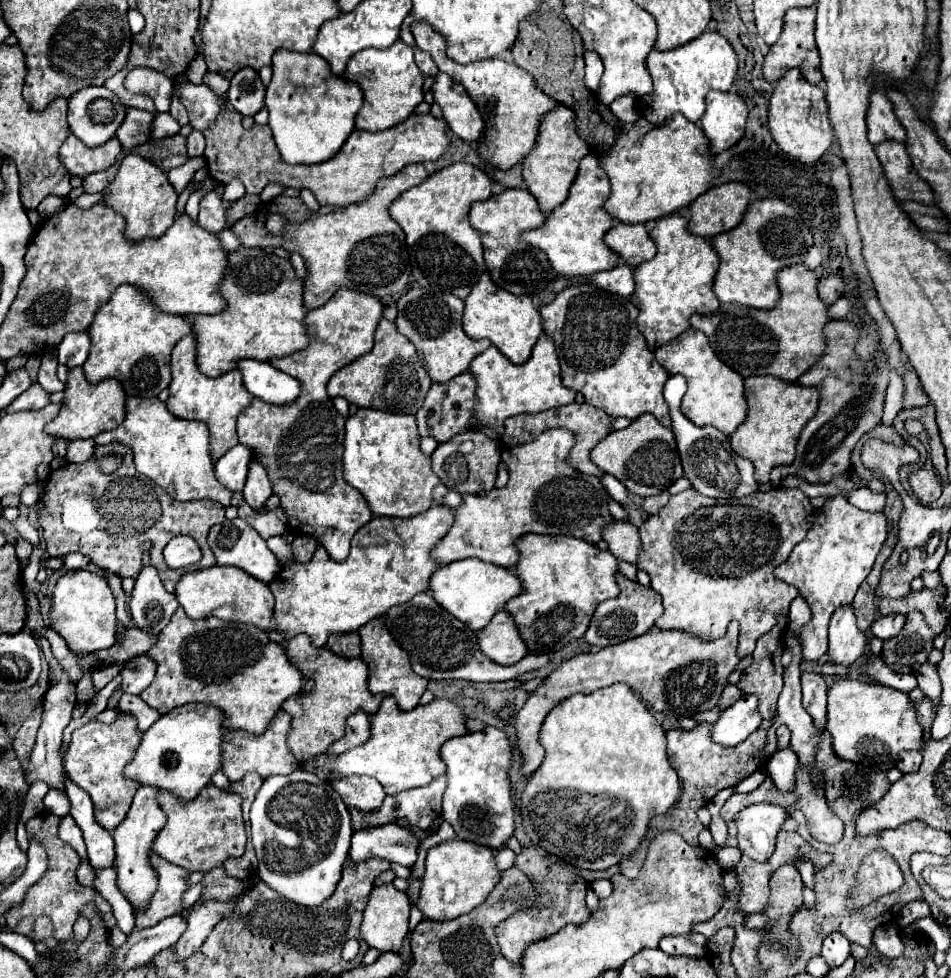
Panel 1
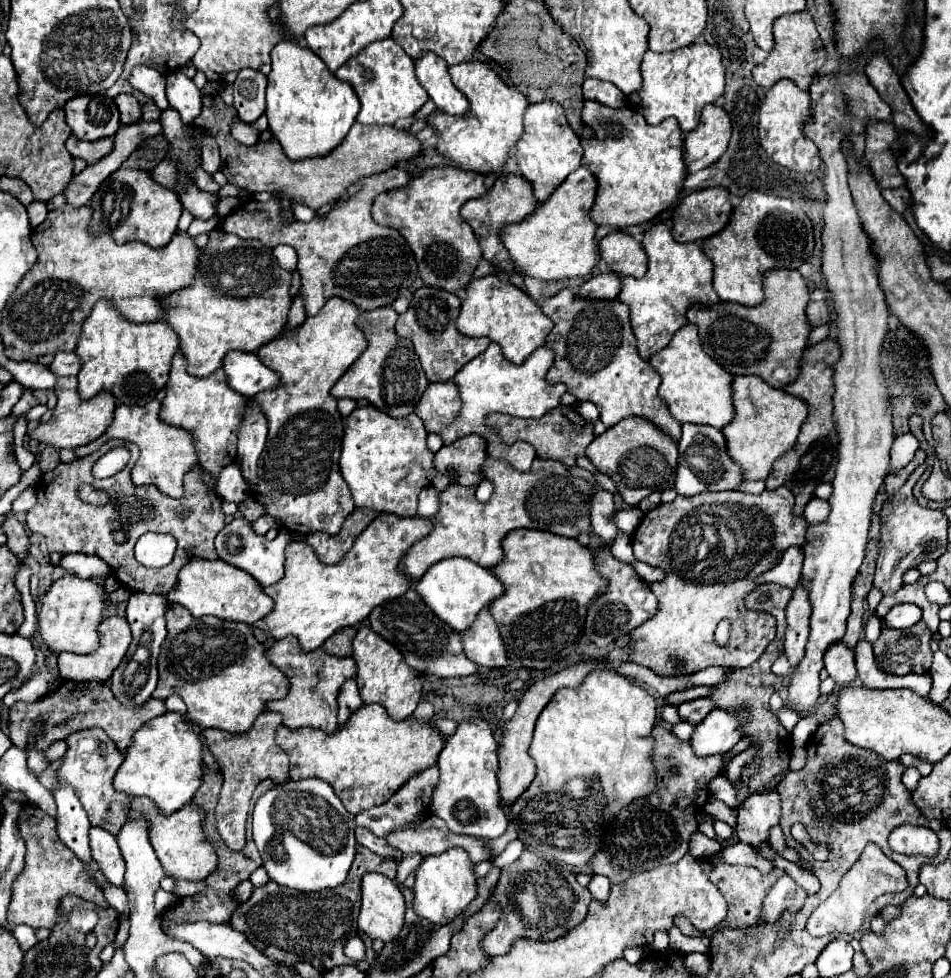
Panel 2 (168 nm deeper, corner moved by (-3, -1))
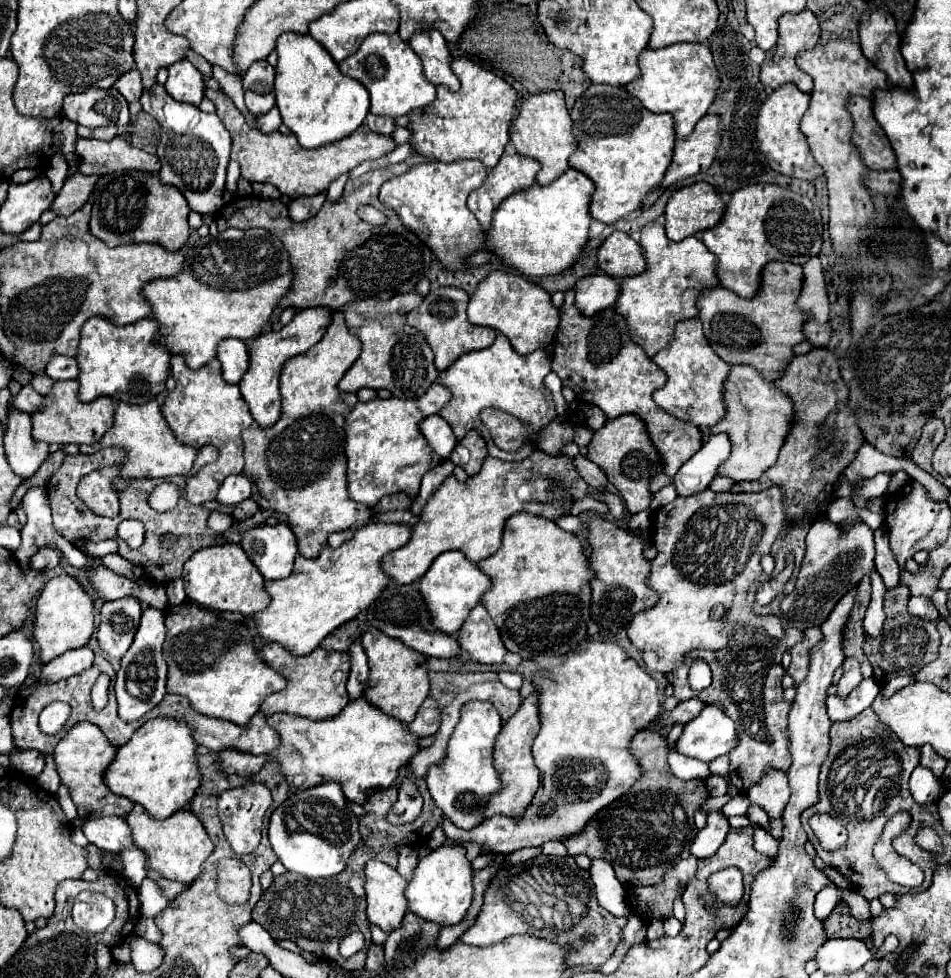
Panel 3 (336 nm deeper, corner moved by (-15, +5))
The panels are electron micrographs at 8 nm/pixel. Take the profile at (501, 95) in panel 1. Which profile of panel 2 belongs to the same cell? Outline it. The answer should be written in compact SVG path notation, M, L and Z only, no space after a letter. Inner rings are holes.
M479 60L455 64L449 68L449 74L453 84L469 100L469 110L459 117L437 109L429 115L429 126L439 132L438 136L443 141L435 144L435 152L465 170L481 174L499 172L509 156L509 150L523 134L523 112L529 106L527 98L517 88L503 84L501 78Z

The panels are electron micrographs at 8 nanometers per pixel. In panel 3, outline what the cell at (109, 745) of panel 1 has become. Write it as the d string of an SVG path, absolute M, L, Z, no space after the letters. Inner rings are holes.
M79 722L75 728L69 730L69 734L57 744L53 758L57 762L57 772L61 776L61 782L69 786L71 798L77 806L79 816L87 818L97 818L97 816L117 816L117 818L127 818L129 812L133 810L133 802L125 796L117 796L109 790L105 784L105 770L111 766L115 760L117 746L107 740L107 736L101 732L99 726L91 722Z

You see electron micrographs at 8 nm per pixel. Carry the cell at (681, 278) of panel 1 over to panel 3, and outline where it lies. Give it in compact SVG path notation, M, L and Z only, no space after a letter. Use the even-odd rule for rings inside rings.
M651 222L641 230L639 244L647 260L647 272L623 278L621 296L615 304L615 310L627 318L631 338L643 346L649 358L653 358L673 342L675 326L679 320L697 316L699 292L703 288L719 286L717 258L713 252L707 252L707 246L703 246L695 236L689 236L681 242L669 240L665 226L659 222Z

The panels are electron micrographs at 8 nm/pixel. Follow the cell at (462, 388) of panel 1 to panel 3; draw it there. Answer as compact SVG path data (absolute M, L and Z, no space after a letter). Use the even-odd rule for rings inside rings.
M433 384L419 400L419 408L425 416L433 416L433 414L439 414L439 410L451 400L451 390L445 388L443 384Z

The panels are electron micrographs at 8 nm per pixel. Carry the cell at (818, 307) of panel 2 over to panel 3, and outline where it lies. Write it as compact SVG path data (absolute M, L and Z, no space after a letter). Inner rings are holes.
M813 316L807 318L805 322L805 338L813 344L813 346L827 346L829 338L831 338L831 324L821 324L817 322Z

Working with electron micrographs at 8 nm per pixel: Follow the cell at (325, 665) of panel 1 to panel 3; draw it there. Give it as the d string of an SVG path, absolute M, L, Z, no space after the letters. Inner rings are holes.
M271 642L263 646L259 656L269 666L277 666L277 670L287 678L287 690L271 694L261 704L261 710L265 716L277 714L277 712L289 712L289 714L315 718L315 720L327 720L327 718L335 718L349 704L345 682L351 670L351 658L347 652L317 648L307 656L293 656L287 648Z

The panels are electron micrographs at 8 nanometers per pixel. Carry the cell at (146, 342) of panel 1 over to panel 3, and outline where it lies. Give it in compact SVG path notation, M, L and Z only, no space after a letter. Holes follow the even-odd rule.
M91 316L79 342L79 400L93 402L99 396L111 396L127 404L145 404L165 392L171 352L161 342L159 322L145 318L133 324L109 324L103 316Z

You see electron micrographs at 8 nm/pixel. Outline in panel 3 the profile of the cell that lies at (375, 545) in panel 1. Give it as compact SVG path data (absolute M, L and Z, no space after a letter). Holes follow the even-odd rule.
M375 522L375 524L367 524L361 530L357 530L355 538L345 542L339 548L331 548L325 544L317 558L305 558L305 556L297 554L295 556L295 568L293 568L289 578L265 582L265 590L271 594L271 604L263 612L255 614L255 622L257 622L261 638L267 642L279 642L281 646L289 648L289 652L295 656L303 656L303 654L309 654L315 648L319 648L319 644L323 642L325 636L329 636L341 624L353 620L359 612L369 608L377 596L381 596L381 592L391 582L391 578L381 568L383 556L405 546L409 542L409 538L411 538L411 526L409 524Z

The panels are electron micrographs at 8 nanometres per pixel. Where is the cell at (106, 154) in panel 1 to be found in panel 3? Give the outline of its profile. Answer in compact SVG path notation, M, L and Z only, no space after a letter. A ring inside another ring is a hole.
M79 126L77 128L77 134L79 138L97 138L97 140L113 140L119 130L115 126L107 126L107 128L85 128L85 126Z

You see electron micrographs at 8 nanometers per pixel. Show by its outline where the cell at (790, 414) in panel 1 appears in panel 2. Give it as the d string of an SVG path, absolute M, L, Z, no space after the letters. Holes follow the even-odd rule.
M759 376L733 378L733 420L721 430L727 440L729 458L743 470L745 480L765 480L771 466L793 448L799 428L807 418L807 404L783 390L767 386Z

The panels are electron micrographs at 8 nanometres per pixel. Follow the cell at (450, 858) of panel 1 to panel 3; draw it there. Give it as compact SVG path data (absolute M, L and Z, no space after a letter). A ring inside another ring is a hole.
M443 844L421 858L415 868L413 880L405 888L405 896L409 902L407 910L415 912L419 918L437 922L441 926L459 924L473 902L473 866L465 856L465 848Z

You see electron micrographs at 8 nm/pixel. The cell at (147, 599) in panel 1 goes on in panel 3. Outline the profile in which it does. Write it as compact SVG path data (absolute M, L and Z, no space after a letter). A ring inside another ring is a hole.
M147 606L141 614L141 624L135 634L135 640L127 654L121 658L121 668L115 678L115 694L119 702L119 716L121 720L133 722L147 714L153 706L157 706L165 696L165 682L167 682L167 664L161 654L161 646L165 642L165 612L153 606Z

